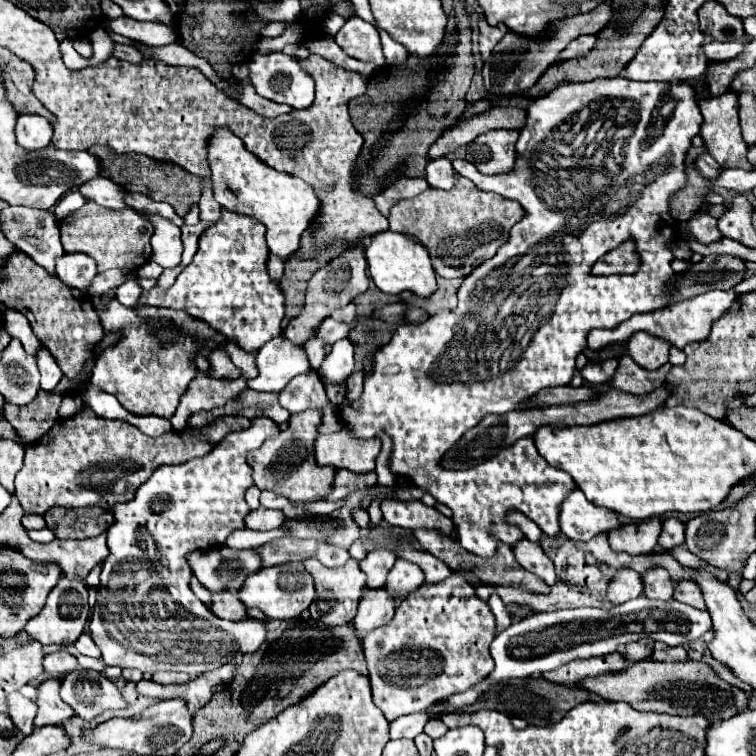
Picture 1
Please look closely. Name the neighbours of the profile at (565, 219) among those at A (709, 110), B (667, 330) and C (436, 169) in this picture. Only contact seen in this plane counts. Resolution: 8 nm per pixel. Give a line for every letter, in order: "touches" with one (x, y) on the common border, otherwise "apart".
A: touches (701, 116)
B: touches (622, 322)
C: touches (452, 166)

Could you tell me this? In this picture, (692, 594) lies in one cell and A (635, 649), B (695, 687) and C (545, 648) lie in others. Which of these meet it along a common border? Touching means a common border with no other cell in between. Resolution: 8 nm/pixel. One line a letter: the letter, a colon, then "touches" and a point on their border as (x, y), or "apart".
A: apart
B: apart
C: touches (688, 604)

